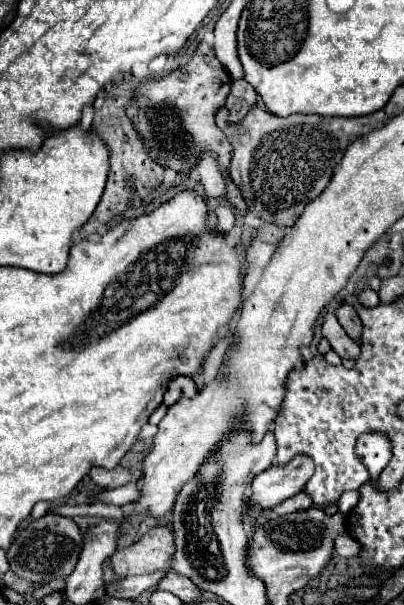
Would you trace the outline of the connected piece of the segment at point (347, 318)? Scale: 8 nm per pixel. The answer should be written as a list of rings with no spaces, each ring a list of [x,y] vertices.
[[[347,305],[339,307],[339,309],[337,309],[337,319],[339,319],[339,323],[343,325],[343,329],[347,331],[347,335],[351,335],[357,343],[361,343],[363,325],[361,325],[361,319],[359,319],[355,307],[353,307],[353,305],[351,305],[351,307],[347,307]]]

